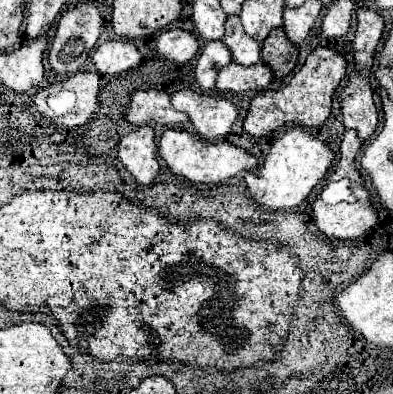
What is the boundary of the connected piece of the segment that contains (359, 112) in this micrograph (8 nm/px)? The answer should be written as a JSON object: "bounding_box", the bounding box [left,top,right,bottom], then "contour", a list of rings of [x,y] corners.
{"bounding_box":[341,84,377,140],"contour":[[[347,84],[341,94],[341,114],[345,128],[355,128],[361,140],[377,130],[377,108],[371,84]]]}

